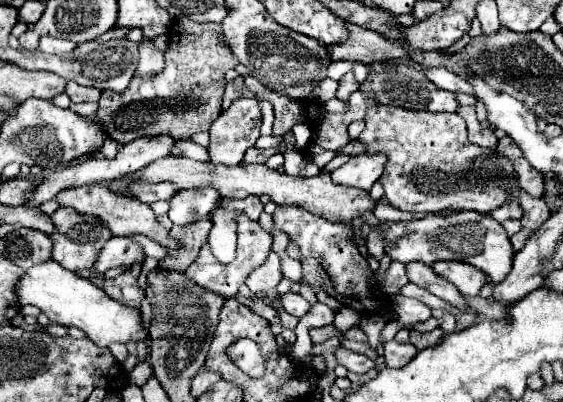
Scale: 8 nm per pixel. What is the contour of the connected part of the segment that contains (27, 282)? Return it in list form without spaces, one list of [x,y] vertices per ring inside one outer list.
[[[55,261],[39,263],[27,269],[27,273],[17,281],[17,297],[21,307],[23,305],[39,307],[49,317],[51,323],[79,327],[99,347],[109,347],[111,343],[139,343],[147,341],[149,335],[149,331],[143,325],[141,309],[131,309],[127,305],[123,307],[123,303],[111,299],[89,279],[63,269]]]

